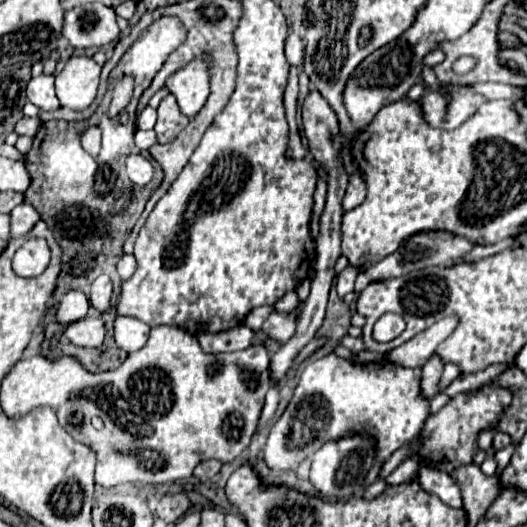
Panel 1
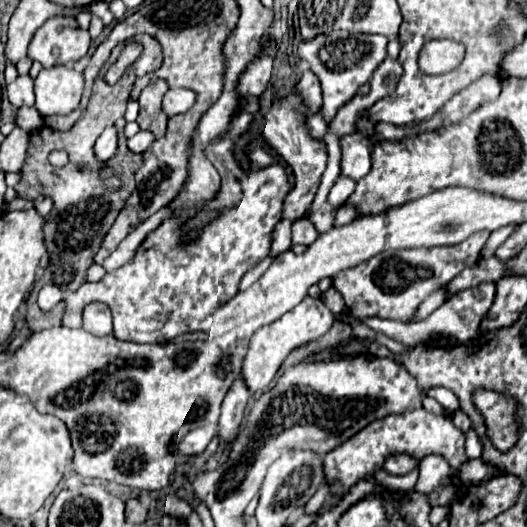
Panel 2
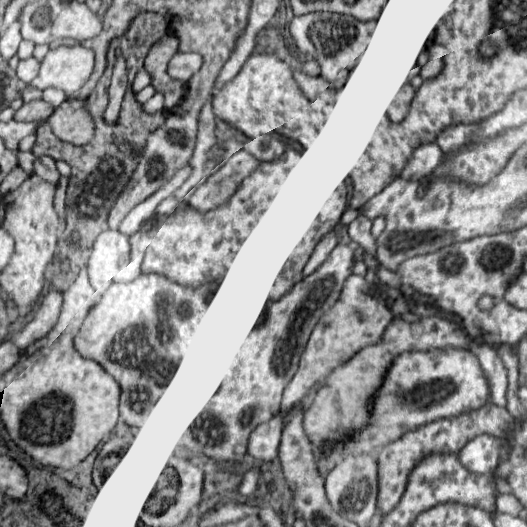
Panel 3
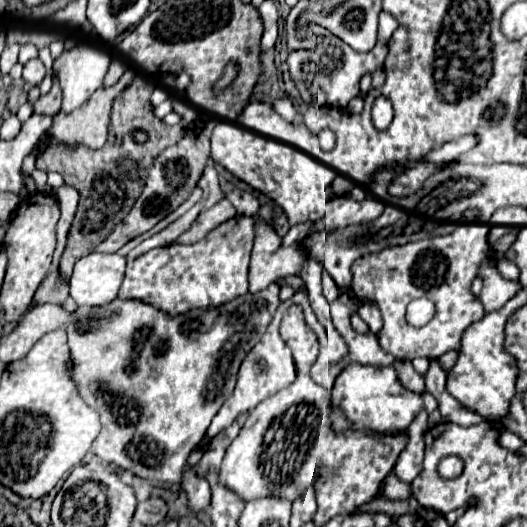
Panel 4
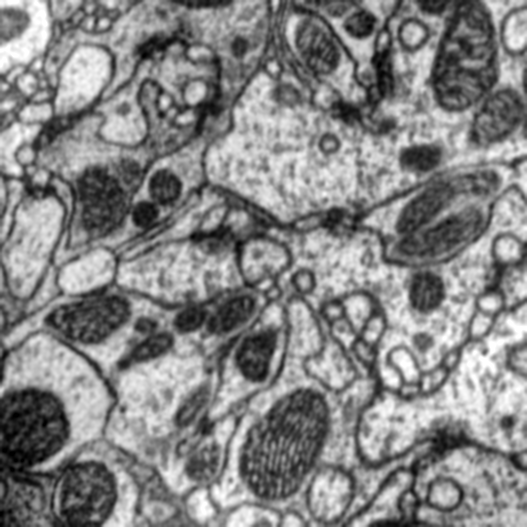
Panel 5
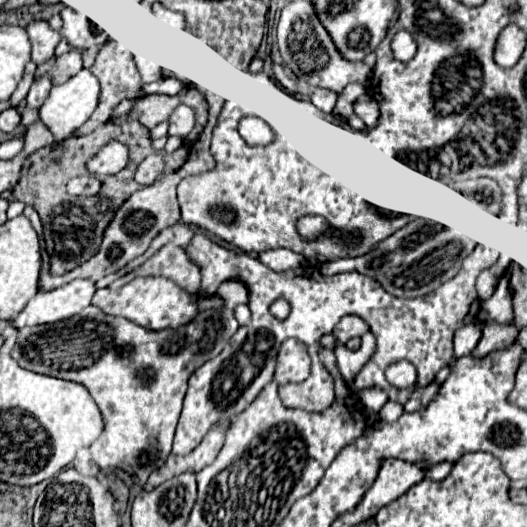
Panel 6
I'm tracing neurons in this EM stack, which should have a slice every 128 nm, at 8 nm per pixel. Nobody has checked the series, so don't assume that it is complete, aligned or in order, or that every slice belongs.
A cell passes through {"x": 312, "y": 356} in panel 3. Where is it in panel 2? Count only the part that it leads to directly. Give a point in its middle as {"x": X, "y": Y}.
{"x": 310, "y": 320}

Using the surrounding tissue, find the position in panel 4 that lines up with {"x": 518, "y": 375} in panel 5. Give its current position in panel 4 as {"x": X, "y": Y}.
{"x": 520, "y": 356}

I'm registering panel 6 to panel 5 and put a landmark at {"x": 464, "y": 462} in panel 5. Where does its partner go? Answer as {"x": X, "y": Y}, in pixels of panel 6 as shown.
{"x": 436, "y": 498}

